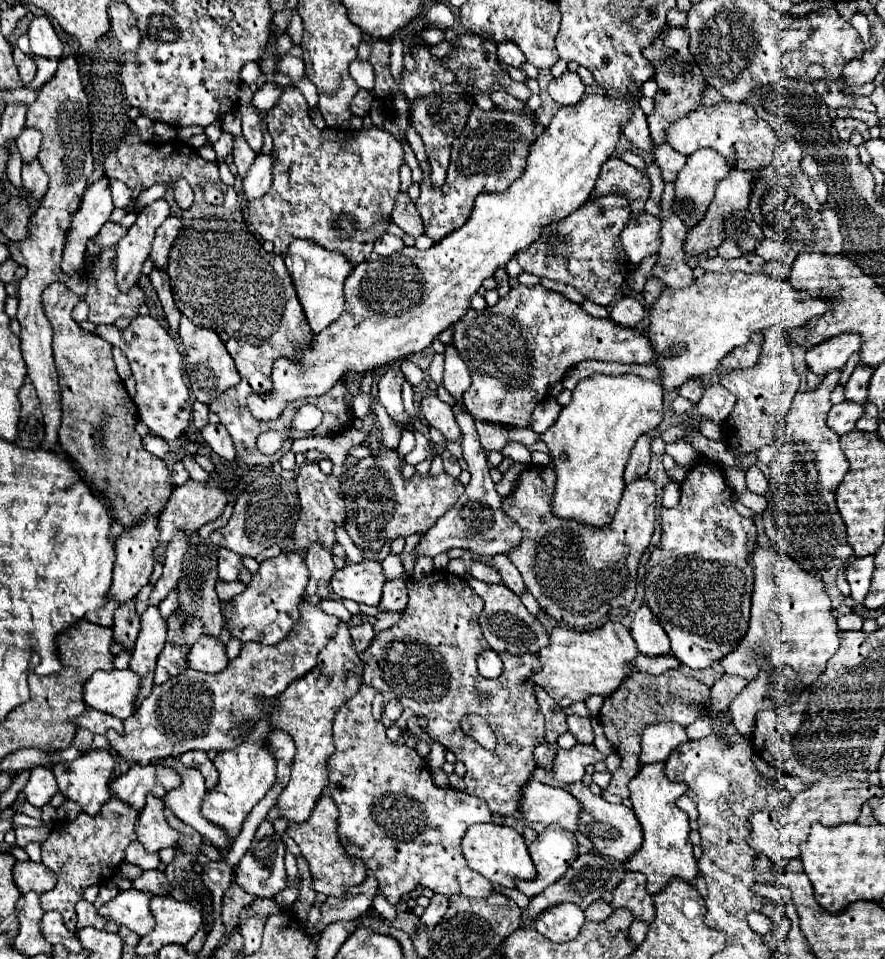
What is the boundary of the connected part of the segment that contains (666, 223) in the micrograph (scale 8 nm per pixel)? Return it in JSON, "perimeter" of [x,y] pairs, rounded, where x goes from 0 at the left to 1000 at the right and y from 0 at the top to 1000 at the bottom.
{"perimeter":[[[763,190],[751,192],[747,204],[747,259],[745,273],[738,277],[736,288],[747,292],[751,298],[772,300],[783,294],[783,284],[776,279],[772,250],[776,246],[776,238],[772,238],[772,229],[758,221],[758,213],[763,211]]]}

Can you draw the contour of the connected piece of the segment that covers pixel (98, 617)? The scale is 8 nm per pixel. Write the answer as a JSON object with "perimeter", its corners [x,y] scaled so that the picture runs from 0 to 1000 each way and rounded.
{"perimeter":[[[121,626],[114,636],[101,638],[96,644],[103,647],[103,649],[107,649],[107,651],[114,651],[114,653],[123,653],[125,655],[128,653],[128,638],[130,638],[132,632],[134,632],[132,626]]]}

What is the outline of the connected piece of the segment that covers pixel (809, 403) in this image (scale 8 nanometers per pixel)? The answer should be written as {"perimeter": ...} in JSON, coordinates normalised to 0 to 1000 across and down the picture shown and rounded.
{"perimeter":[[[937,388],[921,407],[907,407],[898,413],[885,449],[887,464],[871,484],[869,511],[864,513],[867,530],[862,534],[862,551],[873,569],[903,586],[912,596],[923,596],[934,613],[944,611],[946,594],[964,578],[944,528],[944,511],[957,494],[959,482],[948,465],[948,455],[934,446],[937,413],[948,400],[948,392],[950,388]]]}

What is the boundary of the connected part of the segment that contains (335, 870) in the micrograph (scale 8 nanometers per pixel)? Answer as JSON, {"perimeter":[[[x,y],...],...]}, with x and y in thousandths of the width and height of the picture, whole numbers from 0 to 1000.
{"perimeter":[[[365,828],[349,855],[345,855],[342,859],[327,859],[324,870],[338,880],[340,891],[347,895],[349,899],[349,907],[354,913],[354,928],[367,934],[388,934],[397,924],[403,924],[412,918],[412,901],[406,895],[392,893],[392,888],[388,888],[388,882],[383,880],[383,872],[381,872],[381,838],[376,836],[376,832],[372,828]]]}

